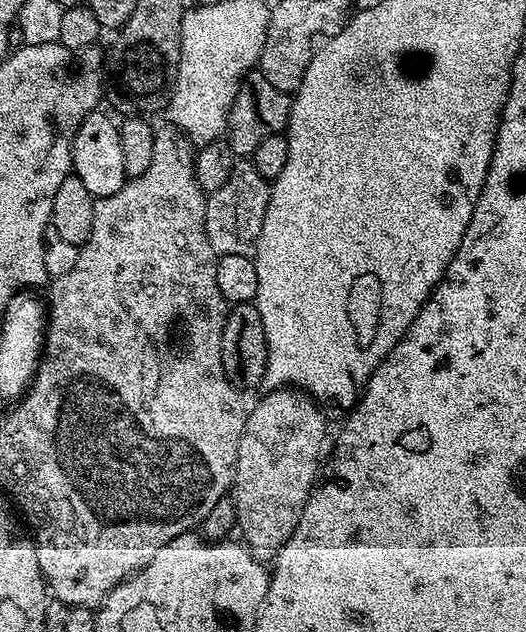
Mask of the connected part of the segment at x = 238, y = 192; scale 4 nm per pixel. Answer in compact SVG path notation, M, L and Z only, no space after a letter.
M238 160L232 168L232 176L224 180L224 185L209 191L204 228L215 255L253 255L254 247L262 237L264 216L270 212L270 188L271 183L256 172L253 161Z

